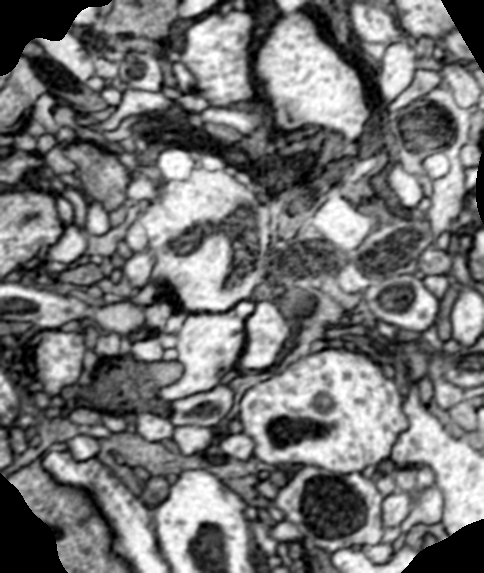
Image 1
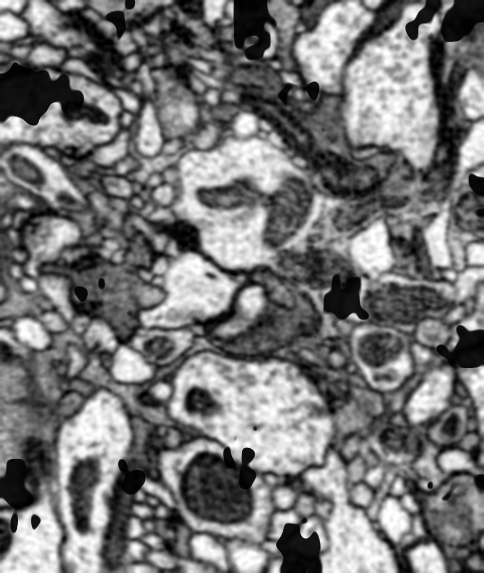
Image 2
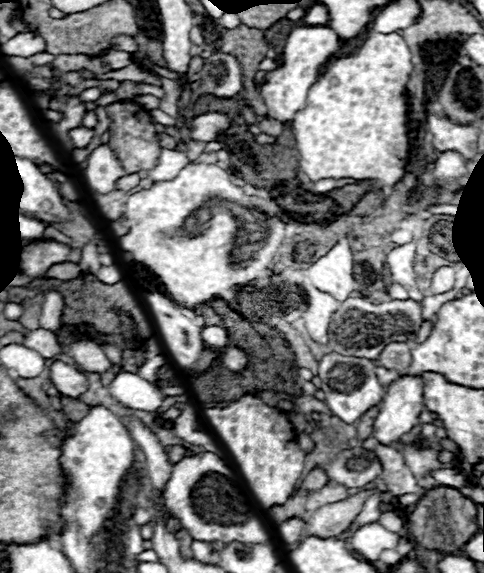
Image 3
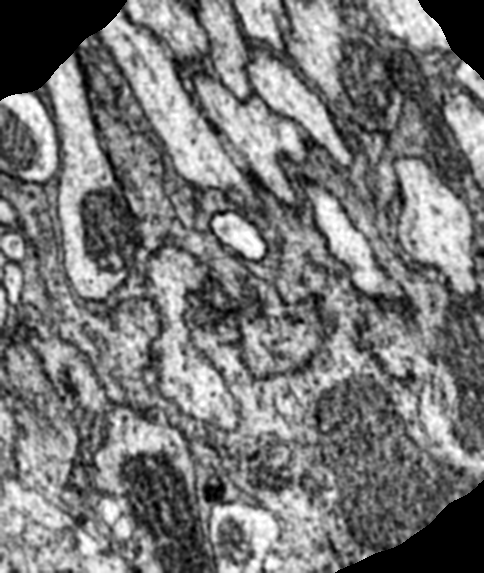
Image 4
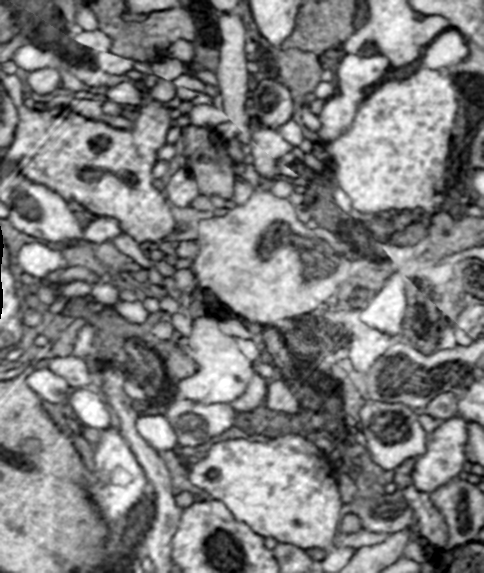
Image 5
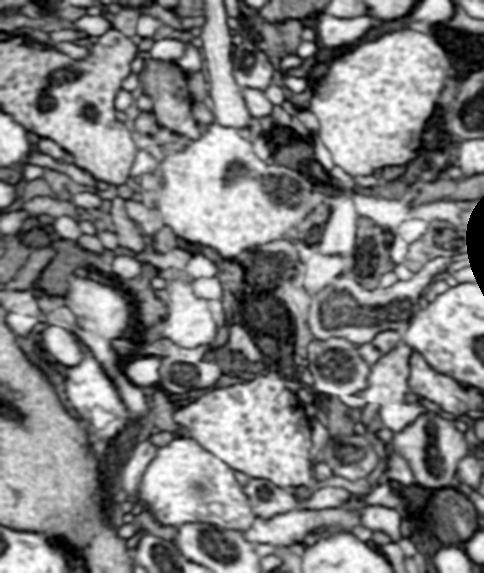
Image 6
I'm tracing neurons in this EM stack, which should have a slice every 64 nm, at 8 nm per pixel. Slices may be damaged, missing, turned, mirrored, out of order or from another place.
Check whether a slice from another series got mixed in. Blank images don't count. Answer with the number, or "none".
4

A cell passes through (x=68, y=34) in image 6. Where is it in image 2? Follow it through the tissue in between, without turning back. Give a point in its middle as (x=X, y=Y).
(x=44, y=55)

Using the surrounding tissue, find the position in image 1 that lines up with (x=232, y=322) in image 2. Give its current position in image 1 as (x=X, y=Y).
(x=260, y=346)

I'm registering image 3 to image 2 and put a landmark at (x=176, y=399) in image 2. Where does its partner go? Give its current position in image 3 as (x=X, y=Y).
(x=182, y=423)

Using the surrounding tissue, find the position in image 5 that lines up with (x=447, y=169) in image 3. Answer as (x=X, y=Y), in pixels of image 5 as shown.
(x=483, y=212)

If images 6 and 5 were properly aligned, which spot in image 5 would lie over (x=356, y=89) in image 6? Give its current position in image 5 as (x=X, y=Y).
(x=373, y=128)

